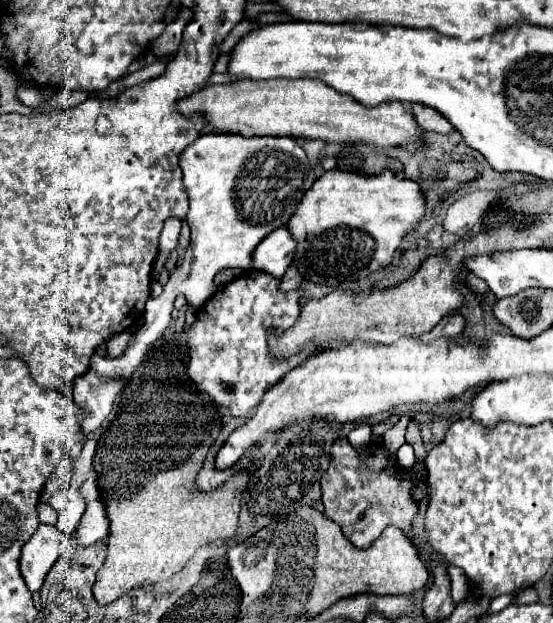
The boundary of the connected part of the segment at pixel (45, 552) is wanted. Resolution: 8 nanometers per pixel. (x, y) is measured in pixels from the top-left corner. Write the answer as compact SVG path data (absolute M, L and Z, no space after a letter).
M44 525L36 529L36 535L28 539L20 557L20 573L26 587L34 593L42 587L46 573L52 569L62 553L64 535L54 525Z

